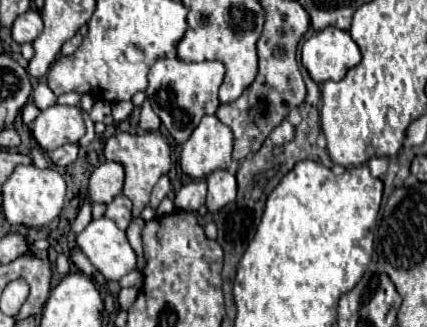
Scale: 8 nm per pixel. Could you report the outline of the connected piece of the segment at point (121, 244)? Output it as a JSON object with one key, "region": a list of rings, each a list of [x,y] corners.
{"region":[[[107,217],[91,221],[77,235],[77,245],[107,281],[119,281],[135,269],[137,257],[125,237],[125,231],[117,229],[117,225]]]}

